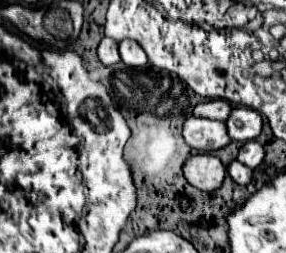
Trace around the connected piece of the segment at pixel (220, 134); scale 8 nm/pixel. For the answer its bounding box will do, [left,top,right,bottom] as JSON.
[183,117,231,151]

